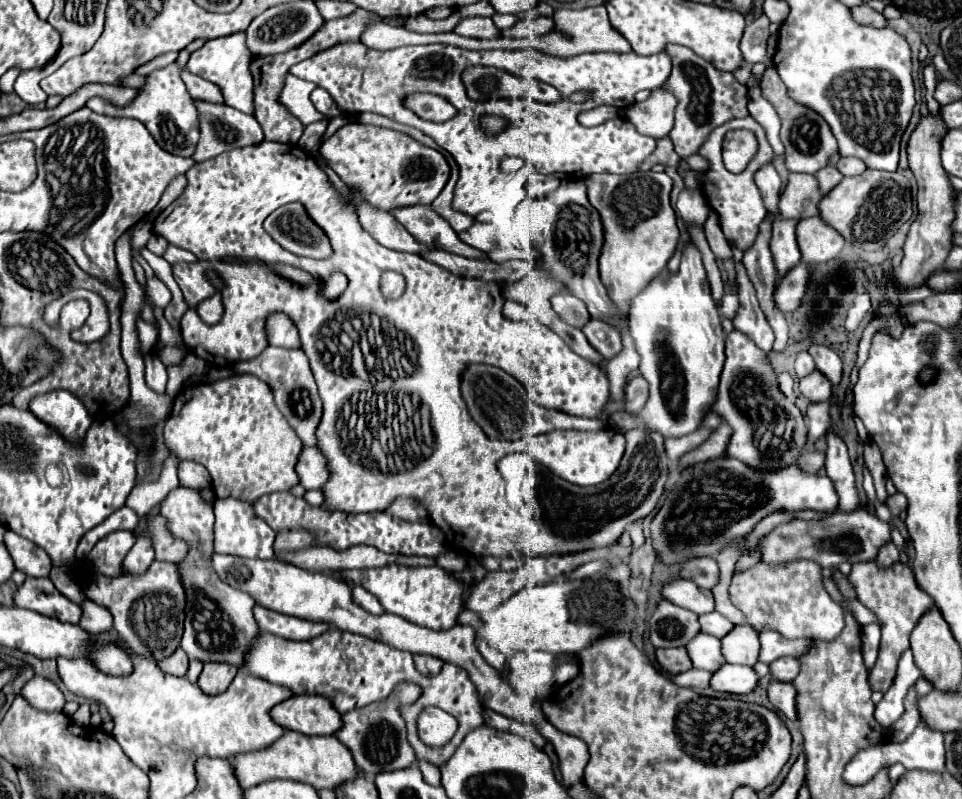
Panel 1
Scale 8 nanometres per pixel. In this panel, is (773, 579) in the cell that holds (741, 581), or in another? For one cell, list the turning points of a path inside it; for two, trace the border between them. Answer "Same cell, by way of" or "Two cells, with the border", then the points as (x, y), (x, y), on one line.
Same cell, by way of (757, 581)

